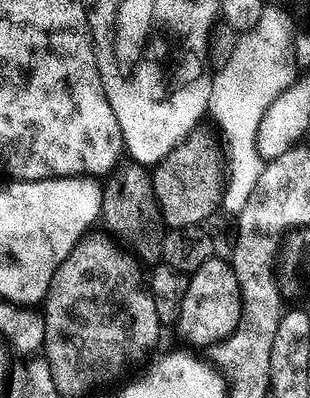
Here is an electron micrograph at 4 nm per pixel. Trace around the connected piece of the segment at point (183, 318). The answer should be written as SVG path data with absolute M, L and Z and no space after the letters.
M213 258L202 262L196 272L188 276L186 298L182 298L182 310L174 325L184 335L188 344L197 344L207 349L219 344L238 326L238 318L242 310L242 298L238 290L238 278L234 278L234 270L227 259Z

